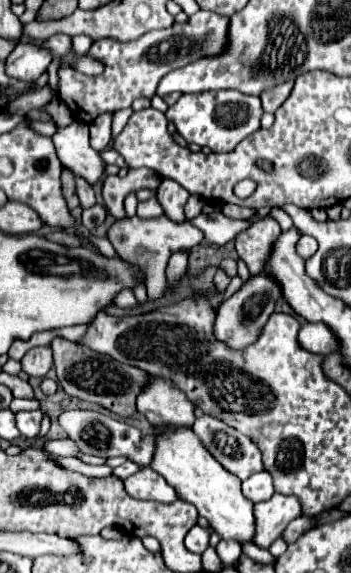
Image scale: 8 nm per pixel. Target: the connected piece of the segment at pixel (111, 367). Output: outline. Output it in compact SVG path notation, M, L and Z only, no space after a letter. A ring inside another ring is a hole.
M60 336L52 340L52 352L54 352L54 366L58 372L58 382L70 396L96 402L122 418L130 418L136 412L136 398L144 390L144 386L150 384L152 380L152 376L140 368L116 362L106 354L94 352L92 348L80 342L70 342Z

